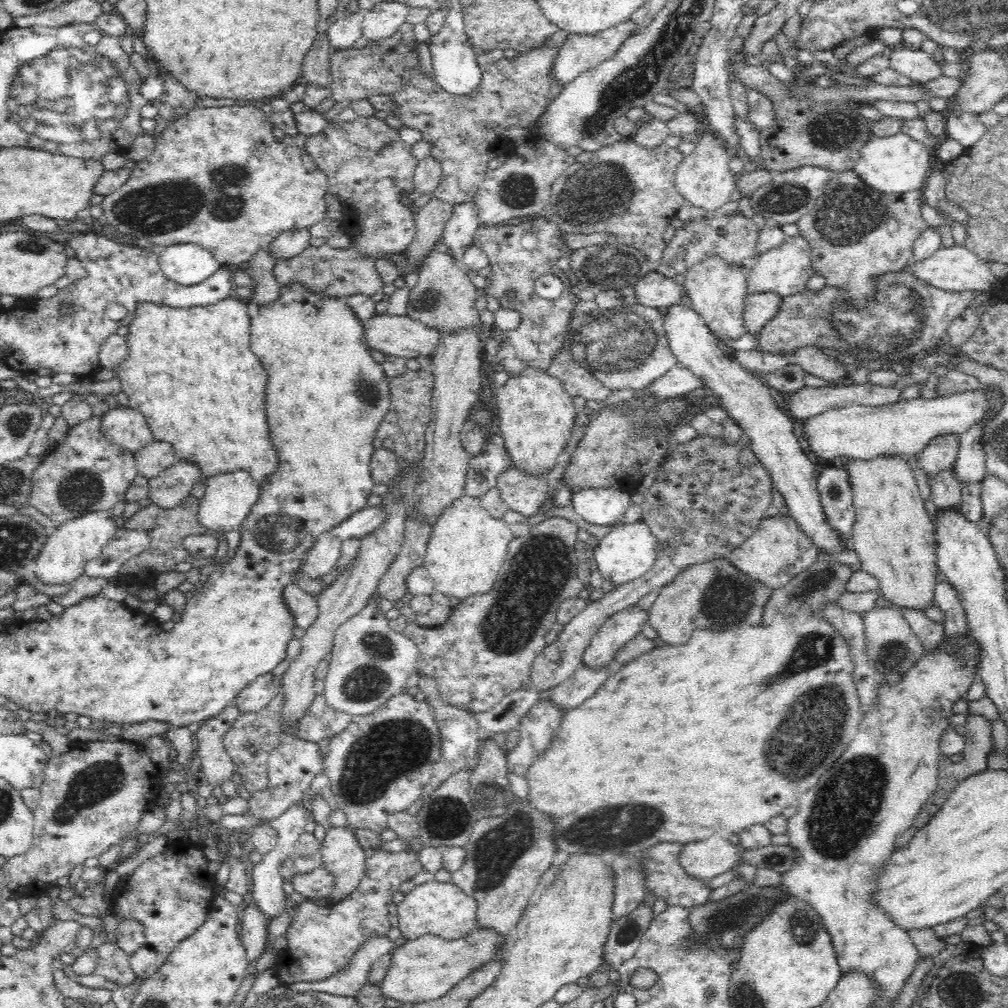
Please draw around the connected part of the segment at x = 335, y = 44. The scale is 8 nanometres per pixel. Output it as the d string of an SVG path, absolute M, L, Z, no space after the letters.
M364 12L346 13L327 28L326 35L333 50L349 49L363 42Z

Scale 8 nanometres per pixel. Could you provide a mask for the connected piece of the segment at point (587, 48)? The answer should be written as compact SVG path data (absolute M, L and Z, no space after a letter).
M629 19L594 34L569 33L556 57L553 76L567 85L583 72L612 58L636 27Z

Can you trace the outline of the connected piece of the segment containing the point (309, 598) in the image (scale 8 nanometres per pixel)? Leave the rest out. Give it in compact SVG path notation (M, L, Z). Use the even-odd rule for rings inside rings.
M294 582L282 588L282 599L288 607L288 612L294 617L294 624L306 630L314 624L318 616L317 597L308 594Z

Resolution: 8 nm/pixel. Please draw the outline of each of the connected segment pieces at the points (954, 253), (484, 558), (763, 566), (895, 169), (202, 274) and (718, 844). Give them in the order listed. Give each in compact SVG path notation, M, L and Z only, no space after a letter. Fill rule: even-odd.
M954 245L949 248L939 248L932 256L918 261L909 269L913 276L933 287L941 288L948 292L964 292L978 290L990 292L996 288L998 279L991 271L991 263L983 262L980 258L965 246Z
M464 495L439 516L435 522L427 544L427 553L423 565L429 570L434 581L434 590L459 599L474 594L490 592L504 564L510 541L514 534L503 519L493 517L484 507L481 498Z
M789 514L763 518L756 530L740 546L732 548L727 559L746 576L763 582L770 588L782 588L800 572L810 568L816 561L819 549L812 539L799 527Z
M896 133L894 136L871 136L860 152L860 158L853 166L856 174L876 191L884 193L900 193L924 188L925 180L933 170L934 153L906 133Z
M176 244L159 255L162 273L182 286L194 286L206 282L224 265L210 251L196 244Z
M709 836L706 840L683 843L679 862L690 877L707 882L732 870L738 864L740 846L720 837Z

